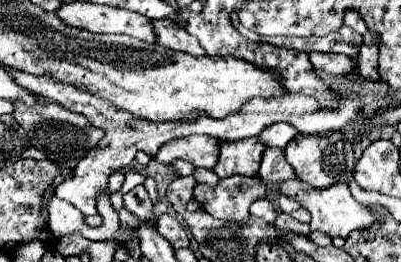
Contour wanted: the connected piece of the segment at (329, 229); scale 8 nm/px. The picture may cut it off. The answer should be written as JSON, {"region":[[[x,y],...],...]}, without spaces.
{"region":[[[295,179],[295,181],[283,181],[279,185],[279,191],[287,195],[289,199],[297,201],[301,207],[305,207],[311,213],[311,231],[327,233],[331,239],[335,237],[347,237],[355,229],[367,229],[375,223],[375,217],[369,213],[367,207],[355,201],[347,185],[331,185],[331,189],[311,189],[311,185]]]}

